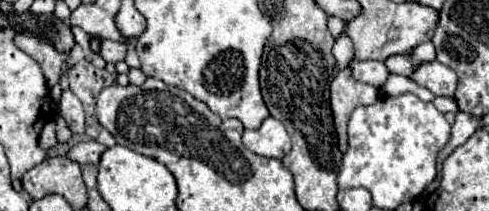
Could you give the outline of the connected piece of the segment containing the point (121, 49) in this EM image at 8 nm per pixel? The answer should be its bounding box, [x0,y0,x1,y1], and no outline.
[100,41,126,63]

